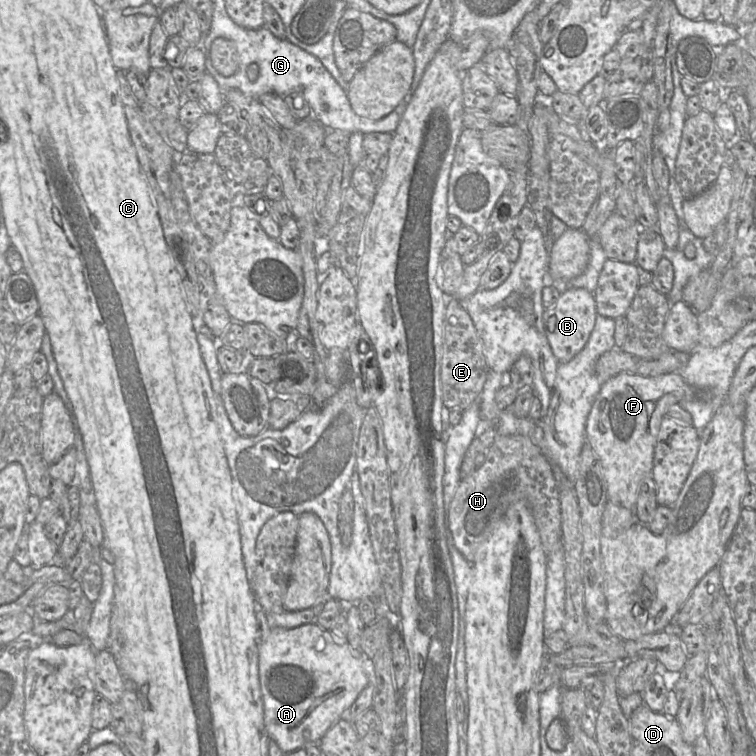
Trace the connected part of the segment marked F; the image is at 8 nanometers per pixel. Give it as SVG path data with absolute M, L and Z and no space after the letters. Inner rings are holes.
M620 373L602 384L587 418L586 437L600 459L608 500L634 509L640 483L652 476L657 435L667 410L671 405L692 397L707 398L708 394L694 390L680 373L656 377Z

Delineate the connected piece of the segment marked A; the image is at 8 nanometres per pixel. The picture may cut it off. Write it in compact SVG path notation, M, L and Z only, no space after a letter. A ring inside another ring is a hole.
M315 622L295 628L272 627L268 637L259 644L259 683L266 732L269 738L277 743L282 752L288 754L292 751L319 743L327 730L341 719L343 712L355 702L359 694L368 686L369 668L366 666L366 657L360 650L351 648L348 643L335 643L333 637L331 637L330 631L323 629Z

